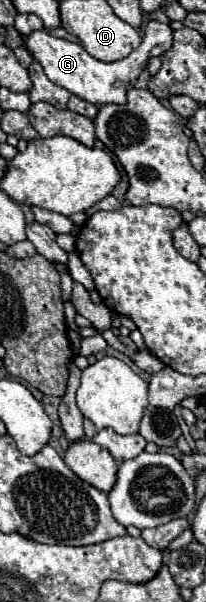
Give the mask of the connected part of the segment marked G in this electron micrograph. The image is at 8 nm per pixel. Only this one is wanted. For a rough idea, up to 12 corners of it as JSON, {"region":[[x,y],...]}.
{"region":[[148,21],[138,49],[112,63],[32,31],[24,47],[52,83],[94,105],[124,103],[130,81],[172,45]]}

